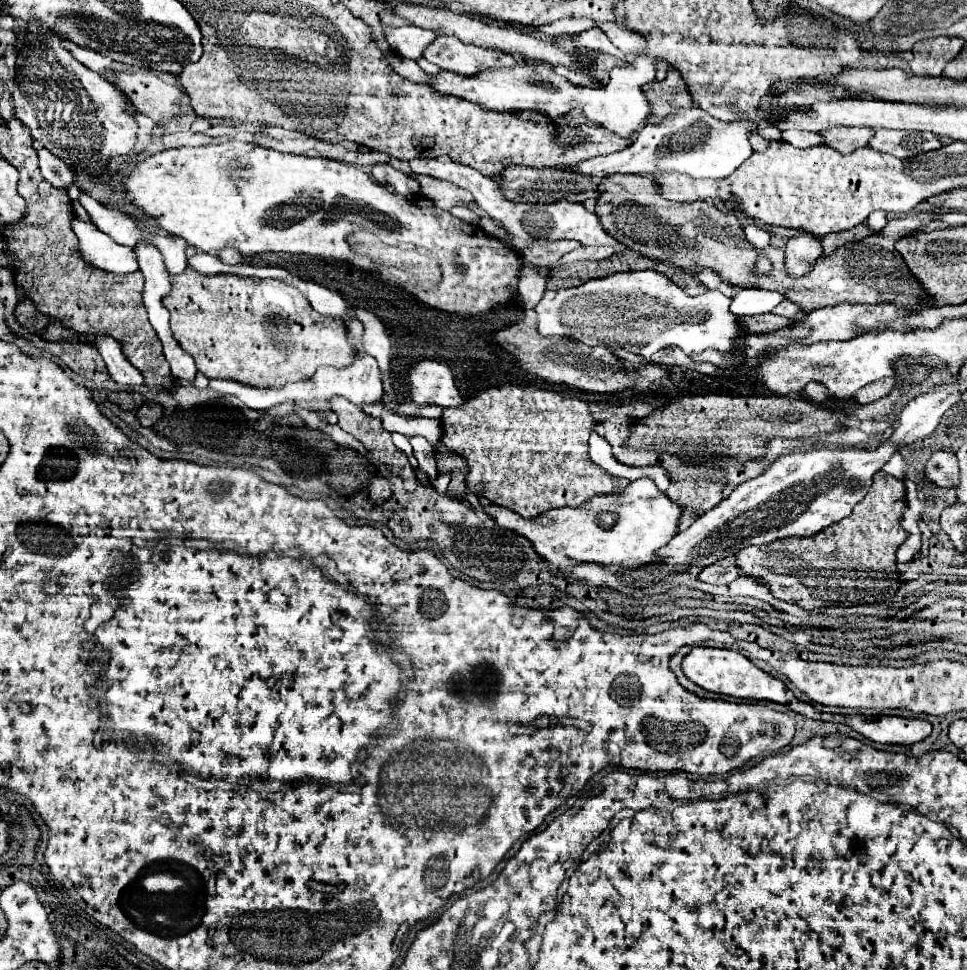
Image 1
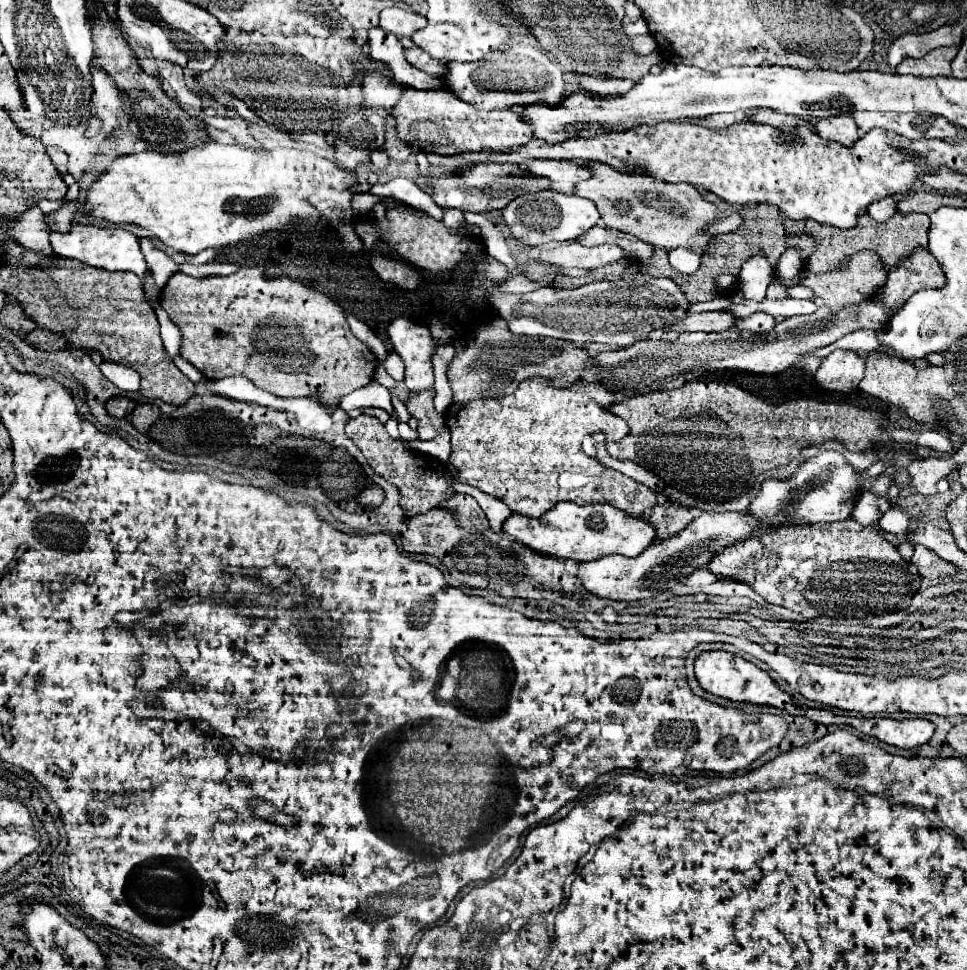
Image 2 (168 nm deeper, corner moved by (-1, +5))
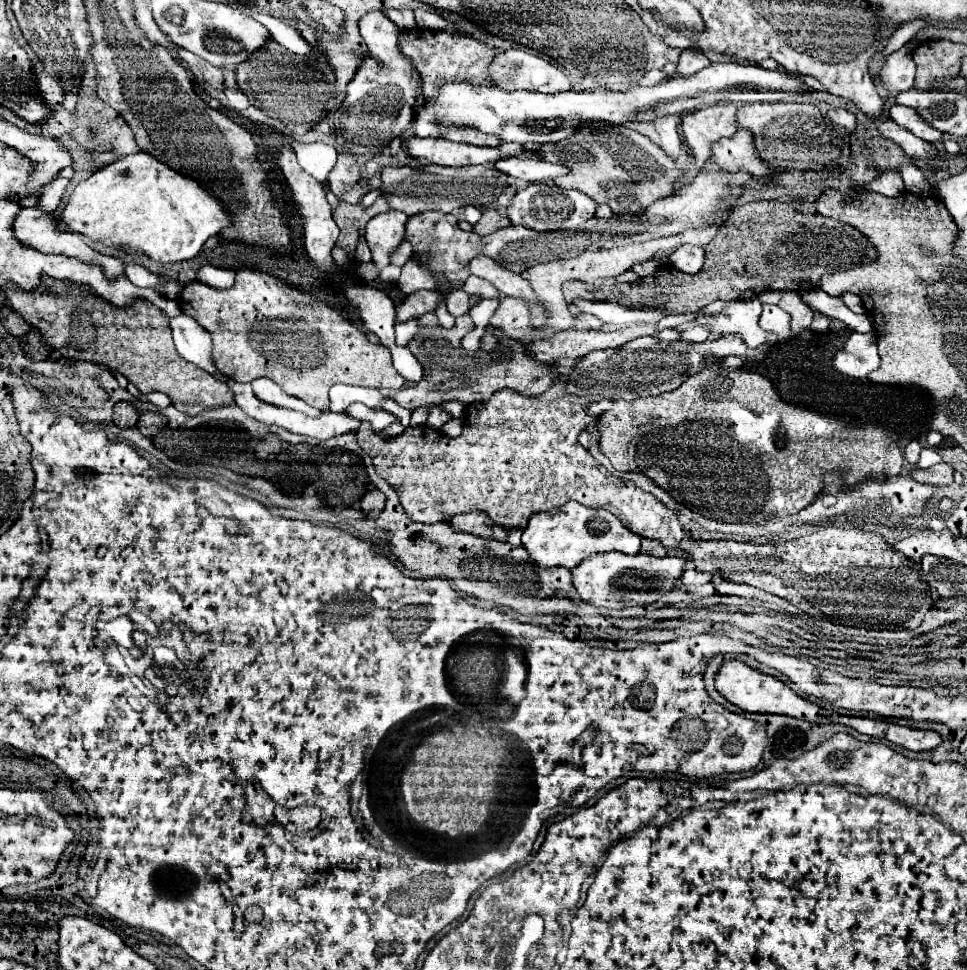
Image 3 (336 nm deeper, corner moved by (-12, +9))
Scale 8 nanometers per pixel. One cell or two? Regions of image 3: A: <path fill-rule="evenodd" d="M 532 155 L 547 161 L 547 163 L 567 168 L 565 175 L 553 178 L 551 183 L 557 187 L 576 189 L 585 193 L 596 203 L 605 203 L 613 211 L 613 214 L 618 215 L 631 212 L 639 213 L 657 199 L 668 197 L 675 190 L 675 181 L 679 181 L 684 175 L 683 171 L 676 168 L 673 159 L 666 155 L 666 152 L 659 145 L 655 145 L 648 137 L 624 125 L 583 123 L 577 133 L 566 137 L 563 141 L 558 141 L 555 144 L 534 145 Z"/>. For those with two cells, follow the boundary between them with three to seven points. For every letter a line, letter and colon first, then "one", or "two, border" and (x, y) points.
A: one

